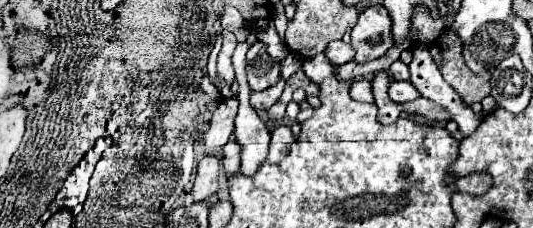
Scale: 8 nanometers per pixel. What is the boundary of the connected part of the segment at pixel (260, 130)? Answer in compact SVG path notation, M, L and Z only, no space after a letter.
M246 42L238 43L232 63L235 69L235 78L239 83L238 101L240 109L236 115L236 143L242 147L242 165L240 173L246 177L252 177L258 173L260 165L268 157L268 143L270 143L270 129L266 123L260 121L254 107L250 105L250 85L246 75L246 54L250 45Z

